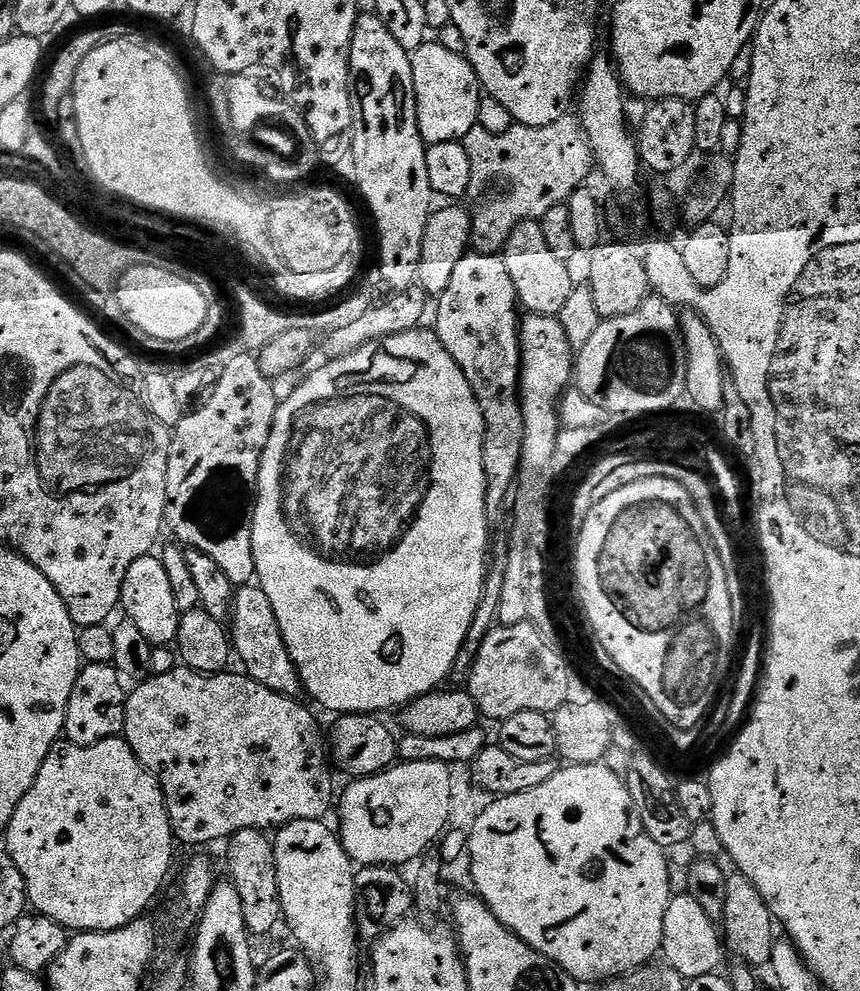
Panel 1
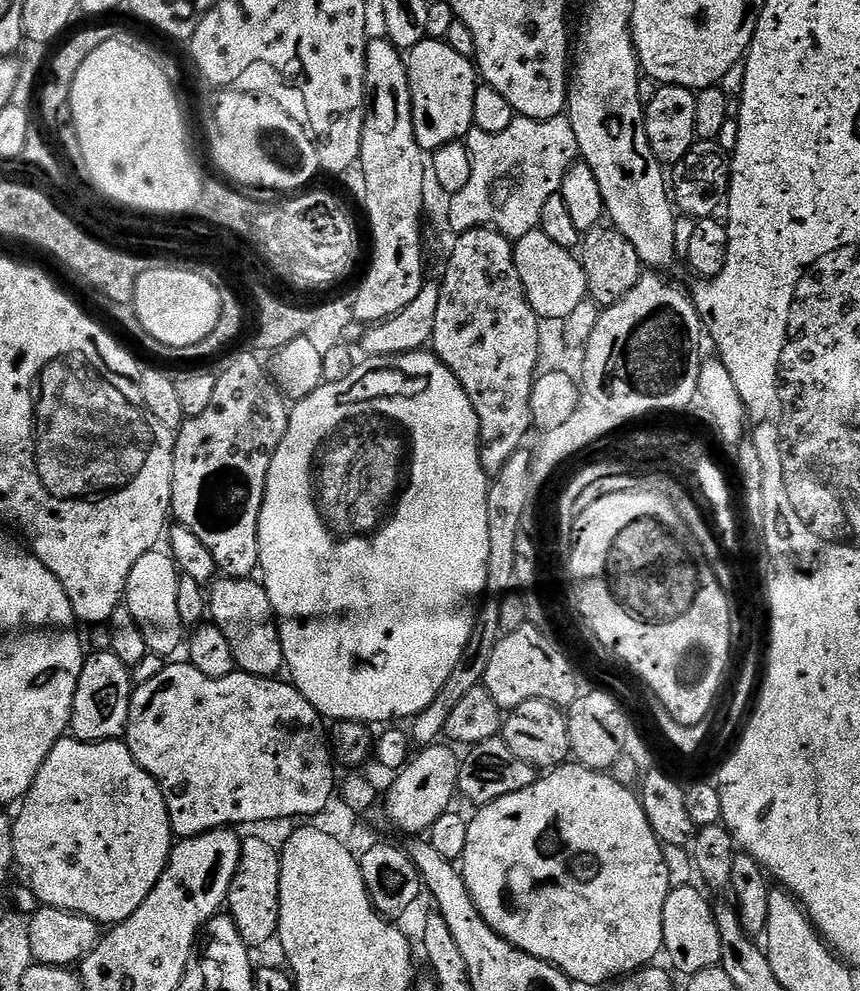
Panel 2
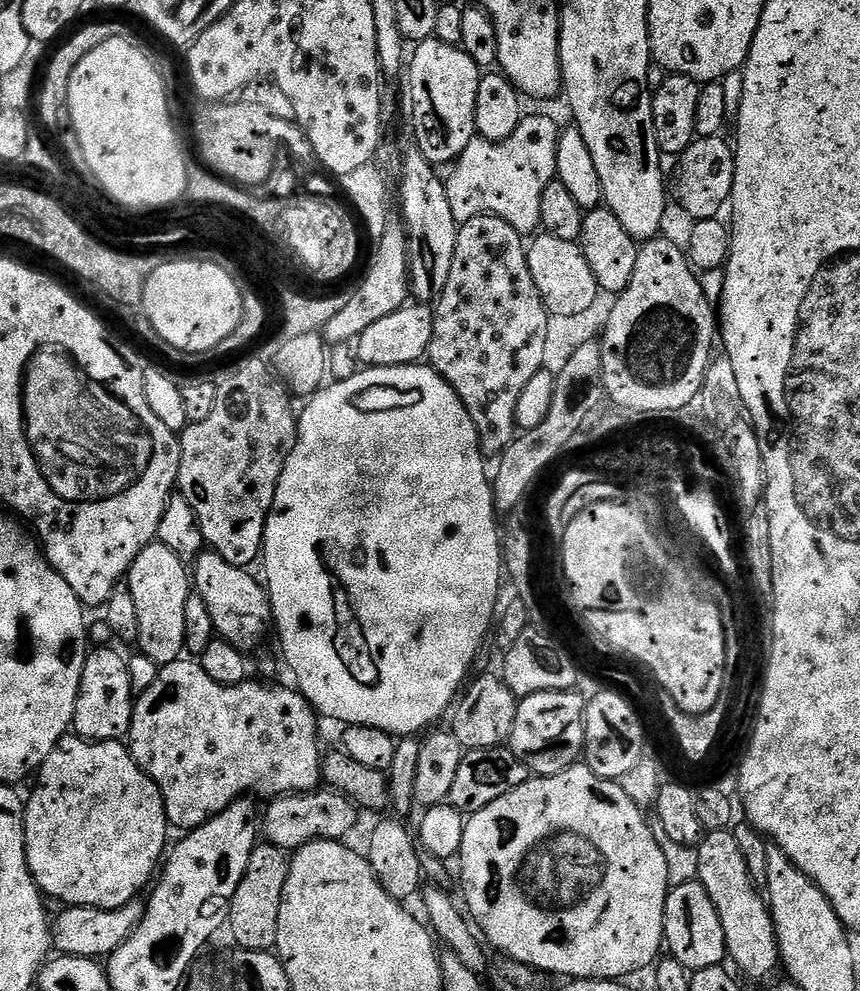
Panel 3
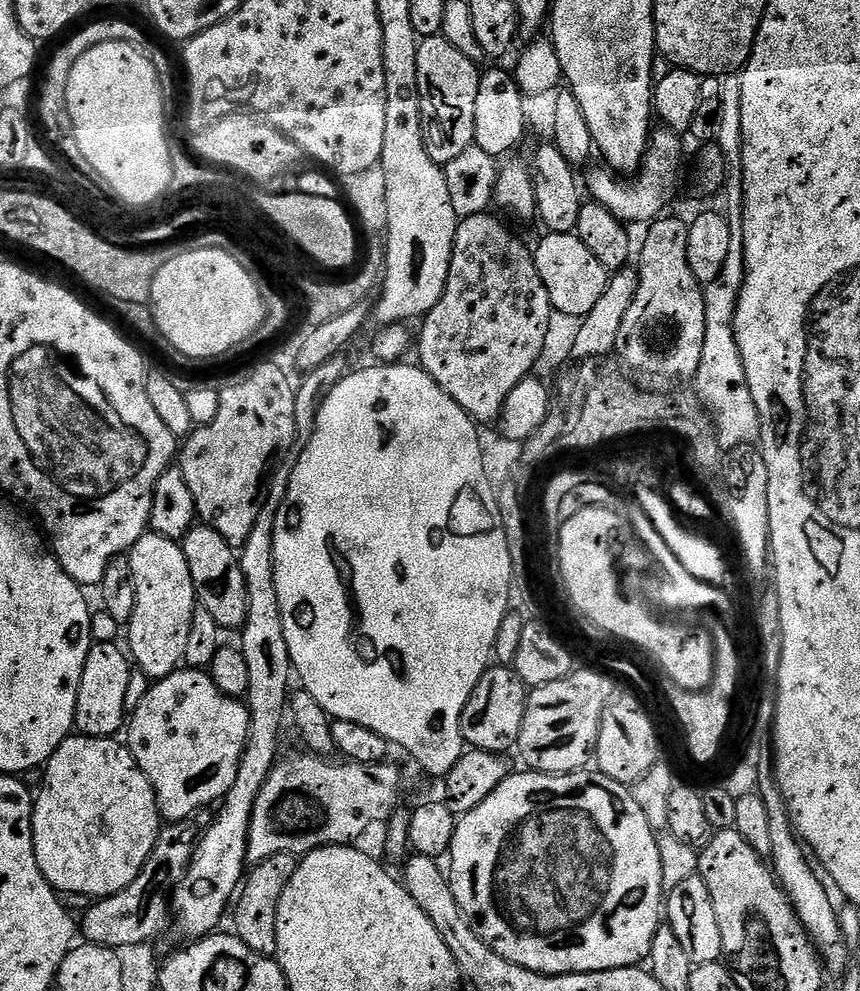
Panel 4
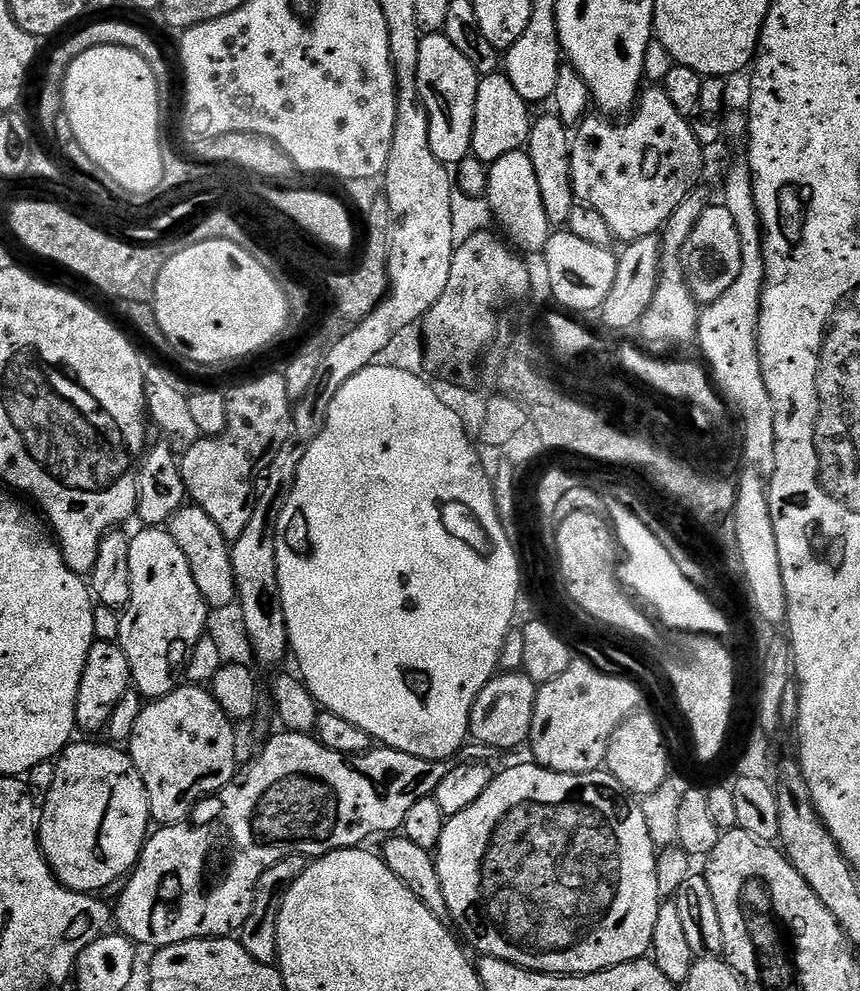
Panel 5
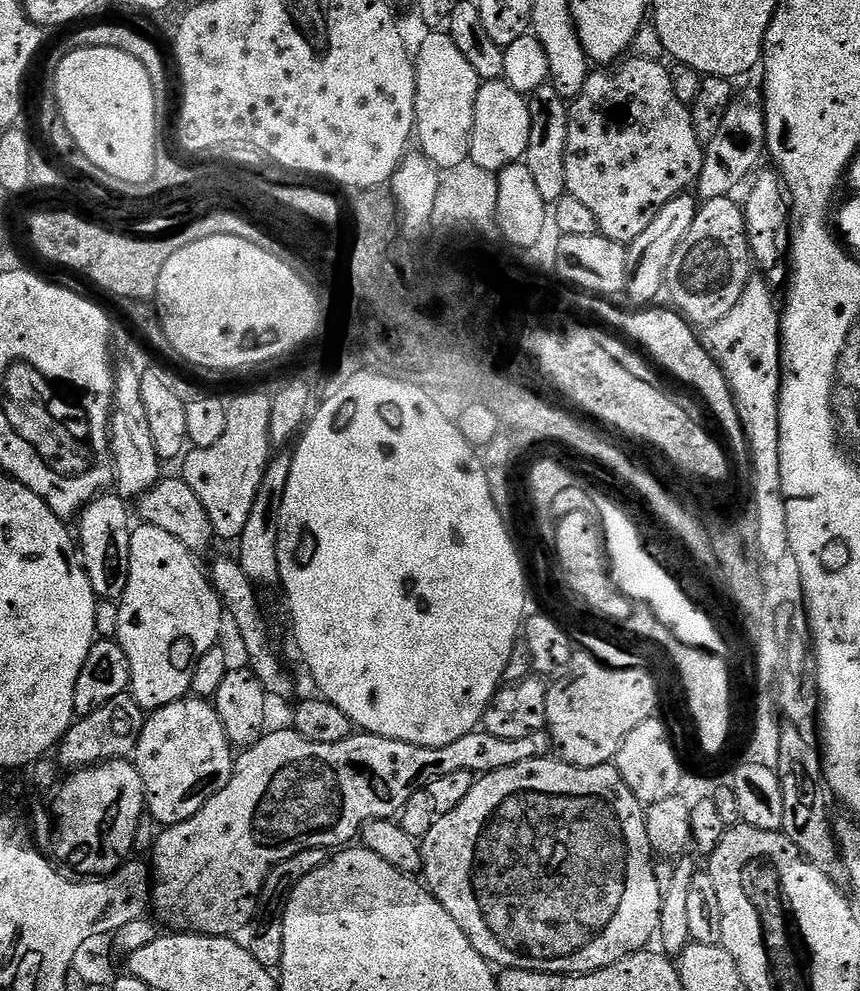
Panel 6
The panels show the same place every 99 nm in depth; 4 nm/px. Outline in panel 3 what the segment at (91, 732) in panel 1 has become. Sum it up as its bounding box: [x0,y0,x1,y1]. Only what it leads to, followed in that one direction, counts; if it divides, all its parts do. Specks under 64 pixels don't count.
[72,646,134,742]

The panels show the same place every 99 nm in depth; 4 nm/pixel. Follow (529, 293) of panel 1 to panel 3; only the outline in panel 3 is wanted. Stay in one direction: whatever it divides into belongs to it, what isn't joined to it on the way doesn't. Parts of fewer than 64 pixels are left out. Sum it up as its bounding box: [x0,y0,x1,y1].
[527,234,601,317]

